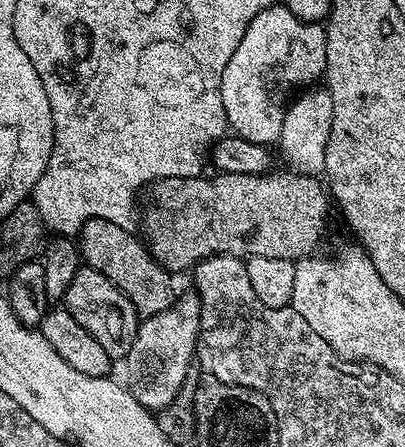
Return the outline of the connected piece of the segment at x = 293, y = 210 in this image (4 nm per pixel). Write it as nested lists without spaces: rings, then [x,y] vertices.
[[[293,170],[271,171],[269,174],[261,172],[260,174],[228,174],[227,172],[218,172],[209,175],[189,176],[188,178],[166,178],[156,180],[149,185],[148,193],[154,201],[150,204],[150,209],[146,212],[146,236],[145,243],[148,245],[148,251],[153,256],[160,267],[166,269],[171,274],[177,274],[185,270],[193,269],[195,264],[202,260],[207,260],[209,256],[240,256],[249,258],[251,256],[263,256],[264,258],[284,258],[285,260],[299,261],[303,258],[310,258],[315,255],[318,243],[322,240],[322,235],[326,232],[326,219],[332,212],[332,197],[328,191],[327,185],[323,183],[317,175],[299,174]]]

